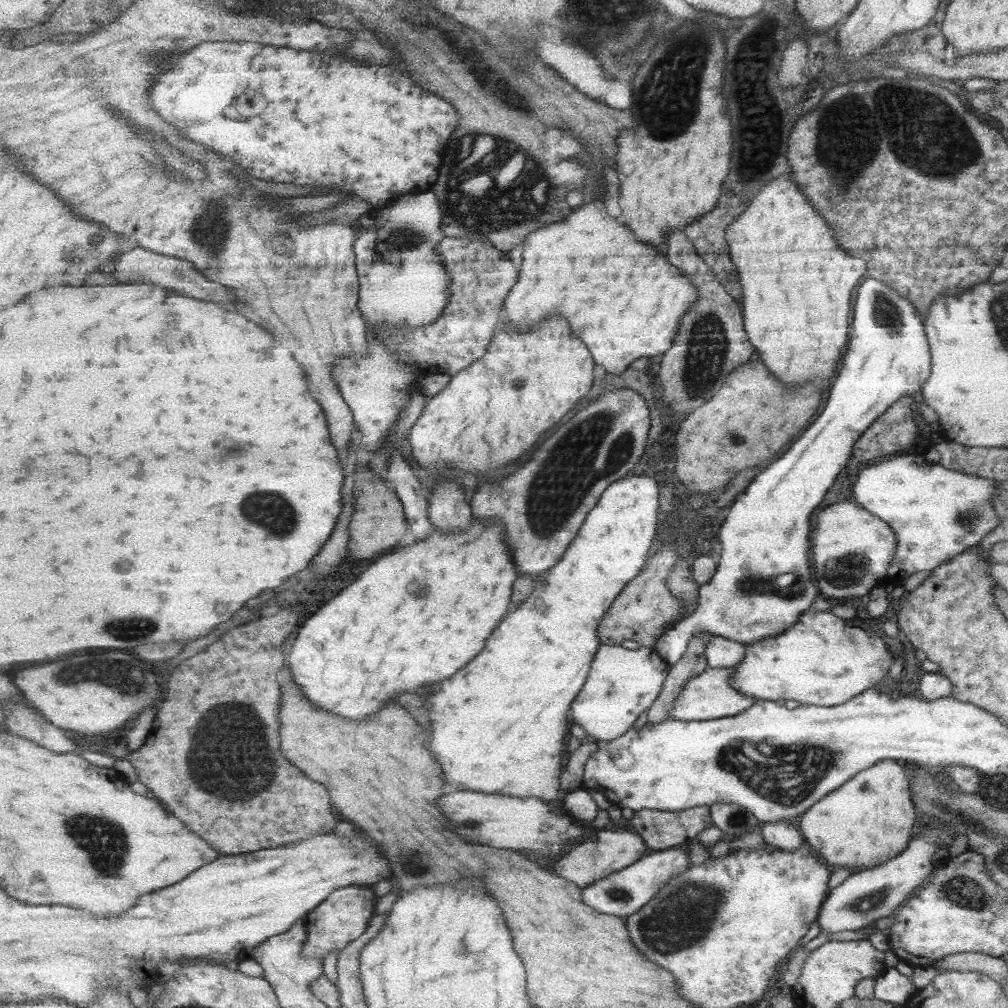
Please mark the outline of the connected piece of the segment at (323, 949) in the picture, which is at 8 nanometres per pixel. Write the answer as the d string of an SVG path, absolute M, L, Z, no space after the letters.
M345 886L335 889L321 905L305 916L307 937L303 954L307 958L325 958L336 950L339 954L348 944L366 933L370 920L375 915L378 896L372 886Z

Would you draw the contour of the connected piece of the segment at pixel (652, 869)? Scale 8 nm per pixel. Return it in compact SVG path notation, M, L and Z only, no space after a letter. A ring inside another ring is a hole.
M673 847L670 849L651 850L641 860L634 862L623 870L611 873L595 884L582 889L583 900L595 910L619 917L628 917L638 913L645 905L658 896L671 879L679 877L692 866L685 850Z

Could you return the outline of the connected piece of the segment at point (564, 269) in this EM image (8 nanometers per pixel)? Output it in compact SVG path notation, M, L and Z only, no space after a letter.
M599 198L591 203L582 203L563 221L529 234L523 242L522 274L506 298L503 319L505 322L511 320L518 330L527 332L546 318L556 314L565 316L571 323L571 330L587 342L596 364L603 366L609 374L623 374L631 362L663 355L674 345L682 318L699 302L699 286L695 286L681 268L671 264L666 253L659 250L664 246L641 242L629 226L609 216L603 201Z

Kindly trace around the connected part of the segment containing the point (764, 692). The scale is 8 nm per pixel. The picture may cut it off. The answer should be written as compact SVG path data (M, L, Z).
M805 611L799 620L795 621L783 634L762 641L743 644L745 656L742 661L733 666L734 672L730 676L730 685L752 699L763 700L795 700L801 705L837 706L857 696L869 688L878 688L882 678L888 674L892 665L888 646L883 643L875 632L859 620L841 620L837 615L826 611Z

